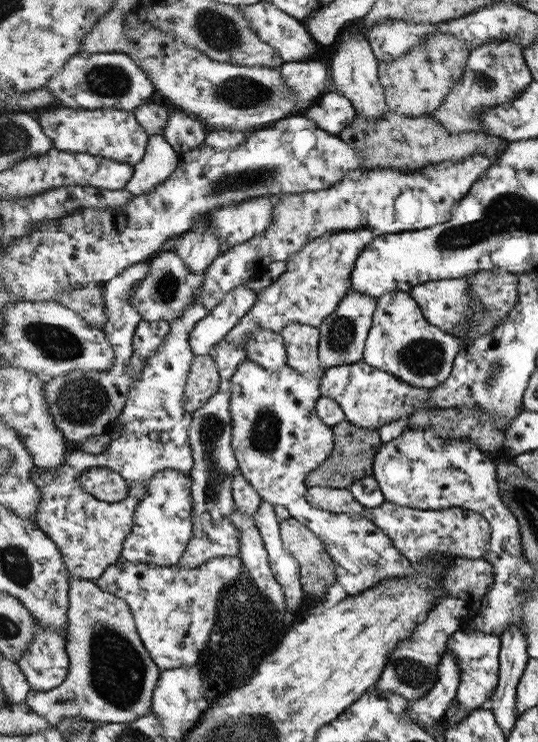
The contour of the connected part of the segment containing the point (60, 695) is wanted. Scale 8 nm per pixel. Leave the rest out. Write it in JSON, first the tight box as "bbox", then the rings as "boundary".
{"bbox":[28,578,162,726],"boundary":[[[71,578],[70,638],[68,652],[71,672],[62,686],[48,692],[32,690],[28,704],[38,714],[44,715],[52,725],[59,726],[68,716],[88,717],[98,724],[128,723],[153,710],[155,692],[162,676],[162,668],[152,657],[138,630],[135,613],[130,603],[110,591],[104,590],[97,581]]]}

